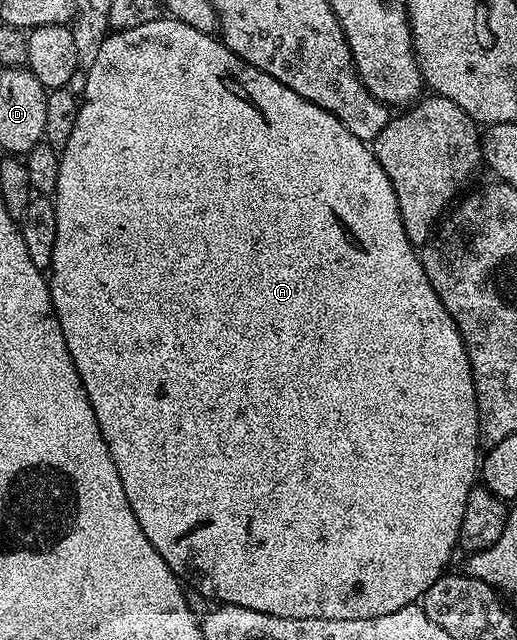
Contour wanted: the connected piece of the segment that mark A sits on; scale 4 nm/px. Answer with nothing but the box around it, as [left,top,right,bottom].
[49,19,481,619]

